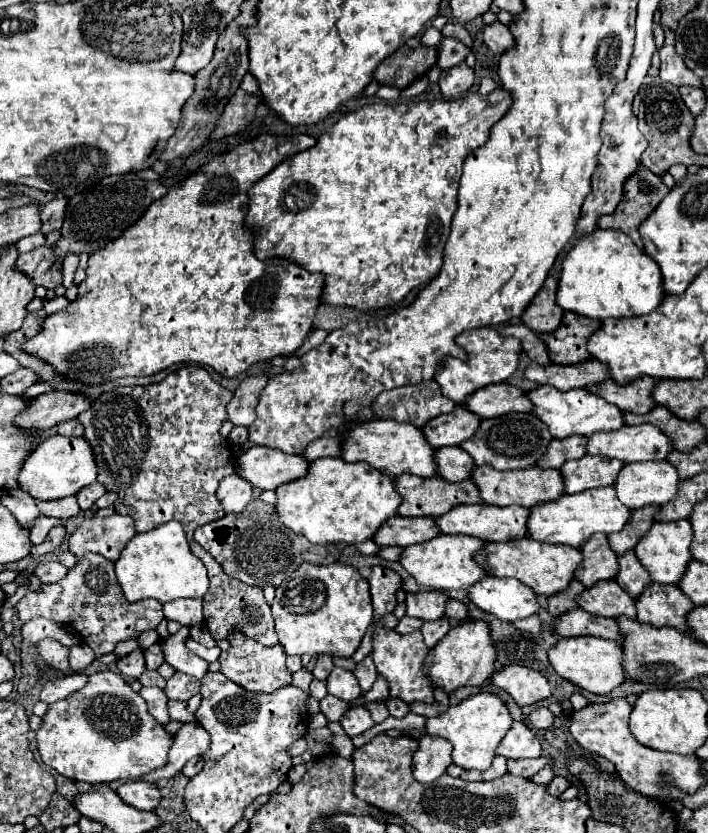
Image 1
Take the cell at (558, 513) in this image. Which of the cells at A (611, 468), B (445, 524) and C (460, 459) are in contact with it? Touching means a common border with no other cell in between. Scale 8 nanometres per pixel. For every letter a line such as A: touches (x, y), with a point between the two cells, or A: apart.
A: touches (589, 489)
B: touches (527, 524)
C: apart

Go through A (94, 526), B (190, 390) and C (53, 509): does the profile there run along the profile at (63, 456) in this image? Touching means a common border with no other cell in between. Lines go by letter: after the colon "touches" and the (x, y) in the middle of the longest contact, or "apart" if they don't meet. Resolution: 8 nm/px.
A: apart
B: touches (93, 455)
C: touches (56, 498)

